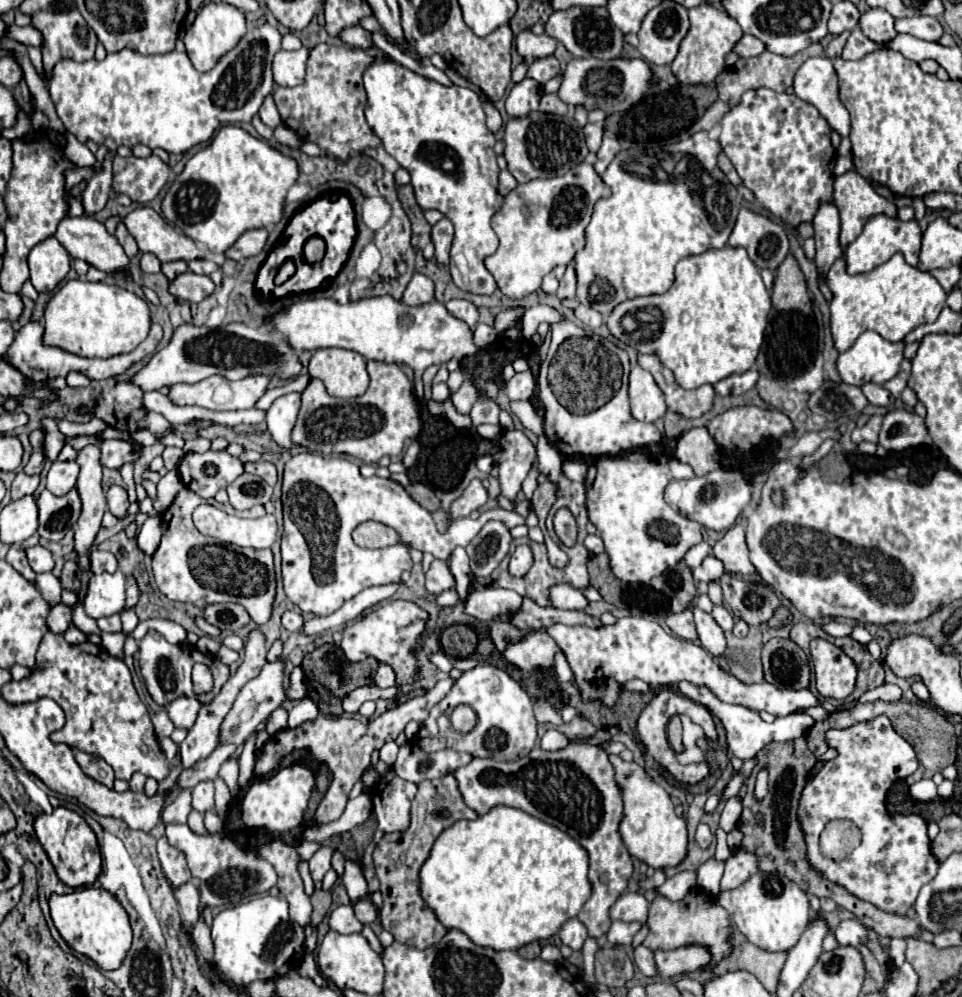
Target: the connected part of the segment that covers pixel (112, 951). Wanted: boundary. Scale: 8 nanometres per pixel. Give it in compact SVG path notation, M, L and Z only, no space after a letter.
M88 886L76 888L70 894L50 896L48 902L54 926L72 950L92 958L98 966L106 970L114 970L122 964L132 942L132 928L126 910L110 892L100 886Z

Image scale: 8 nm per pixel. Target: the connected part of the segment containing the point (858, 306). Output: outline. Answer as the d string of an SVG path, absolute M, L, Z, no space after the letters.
M894 254L886 264L858 276L850 276L840 258L830 268L826 284L834 294L830 302L830 326L838 352L846 352L866 330L876 330L882 338L900 342L916 326L934 322L946 306L946 290L938 280L928 272L910 266L902 254Z

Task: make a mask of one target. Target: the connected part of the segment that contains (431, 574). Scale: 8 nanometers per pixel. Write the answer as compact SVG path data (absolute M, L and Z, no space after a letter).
M434 560L426 572L426 590L430 594L440 594L444 590L456 590L456 578L444 560Z

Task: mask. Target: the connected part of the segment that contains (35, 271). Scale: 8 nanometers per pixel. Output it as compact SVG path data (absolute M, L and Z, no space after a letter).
M52 236L32 248L28 256L30 282L38 292L52 292L70 270L66 248Z

